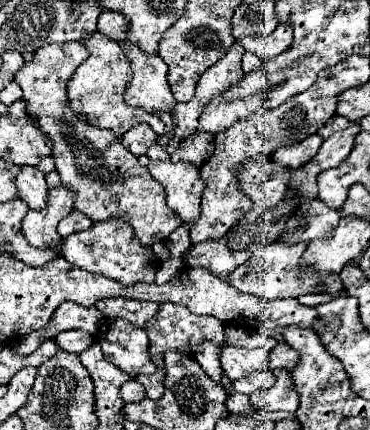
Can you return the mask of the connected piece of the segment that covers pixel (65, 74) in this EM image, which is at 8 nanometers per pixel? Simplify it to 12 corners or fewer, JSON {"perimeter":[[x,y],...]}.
{"perimeter":[[80,42],[20,68],[26,114],[54,144],[74,208],[118,218],[142,246],[180,216],[122,136],[84,122],[66,82]]}

